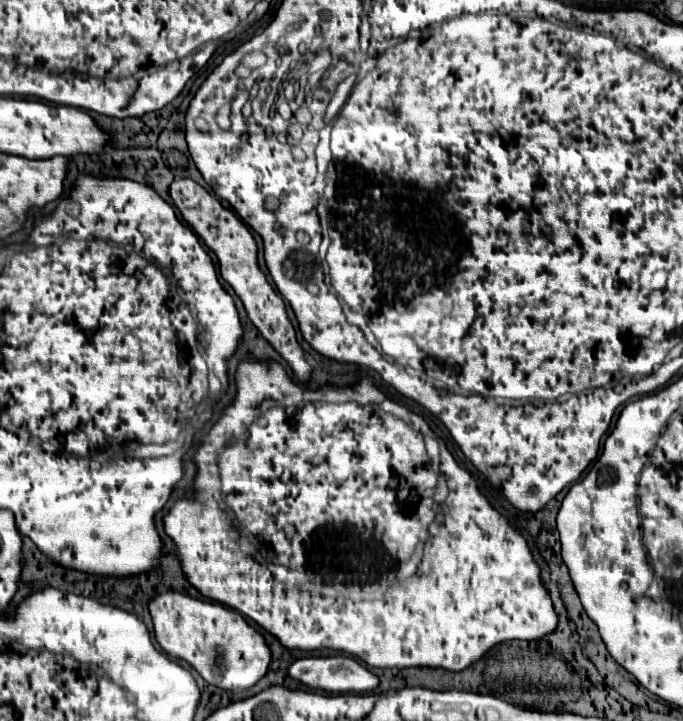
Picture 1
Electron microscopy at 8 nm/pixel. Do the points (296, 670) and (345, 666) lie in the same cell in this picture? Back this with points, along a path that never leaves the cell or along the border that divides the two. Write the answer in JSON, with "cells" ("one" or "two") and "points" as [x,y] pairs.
{"cells":"one","points":[[296,667]]}

